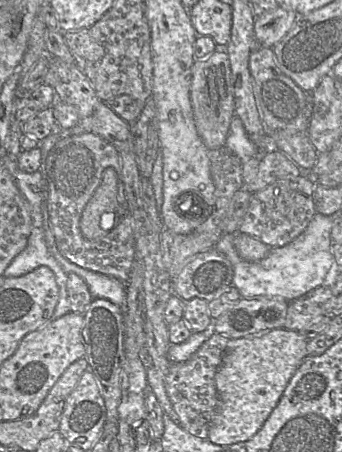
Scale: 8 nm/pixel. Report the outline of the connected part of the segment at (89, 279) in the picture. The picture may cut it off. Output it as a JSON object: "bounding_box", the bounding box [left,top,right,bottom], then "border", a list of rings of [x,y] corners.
{"bounding_box":[44,208,126,308],"border":[[[44,208],[44,236],[47,247],[66,273],[75,273],[88,285],[93,298],[103,298],[120,308],[126,298],[125,283],[119,279],[78,266],[62,255],[57,247],[50,222]]]}

